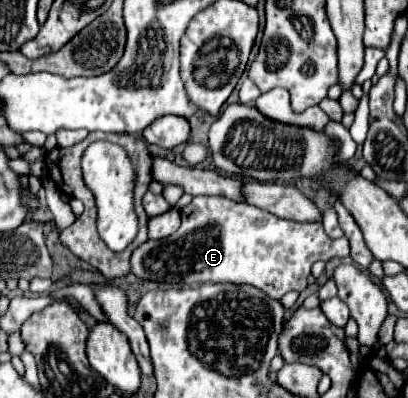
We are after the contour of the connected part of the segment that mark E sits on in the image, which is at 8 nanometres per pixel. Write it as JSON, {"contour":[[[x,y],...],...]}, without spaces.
{"contour":[[[193,196],[191,204],[181,210],[181,226],[175,234],[163,240],[147,240],[131,254],[131,274],[139,280],[161,282],[171,288],[193,288],[205,282],[213,284],[245,284],[255,286],[267,296],[281,300],[287,292],[303,292],[307,288],[307,276],[311,264],[317,260],[349,256],[349,240],[327,238],[321,222],[295,222],[277,218],[265,210],[237,202],[225,196]]]}

